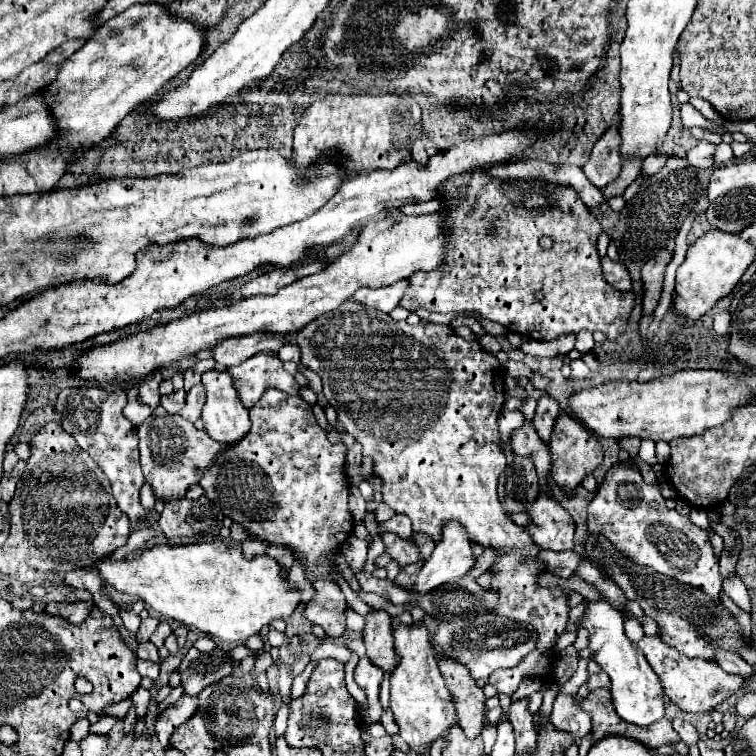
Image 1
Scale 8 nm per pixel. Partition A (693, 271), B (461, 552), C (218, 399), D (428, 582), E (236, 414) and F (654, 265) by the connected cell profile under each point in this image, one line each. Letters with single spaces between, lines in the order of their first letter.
A
B D
C E
F

